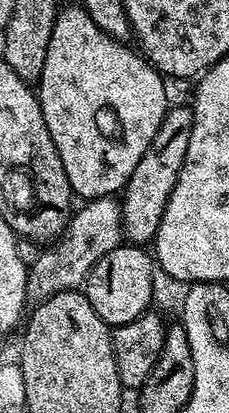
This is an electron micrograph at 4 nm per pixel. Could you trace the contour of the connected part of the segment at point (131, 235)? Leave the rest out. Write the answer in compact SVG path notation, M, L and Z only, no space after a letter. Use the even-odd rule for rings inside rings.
M169 107L162 118L162 126L158 126L158 134L150 142L146 154L134 166L134 174L130 174L128 183L122 189L120 200L120 222L122 232L131 243L144 246L155 241L158 226L162 222L162 214L166 210L166 202L176 185L176 174L186 158L186 146L190 146L190 130L192 129L192 109Z

